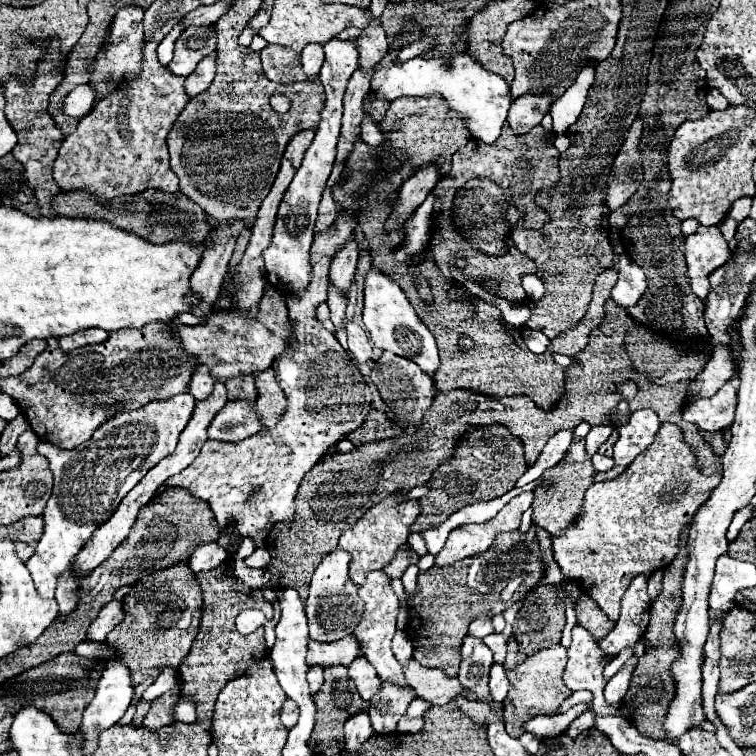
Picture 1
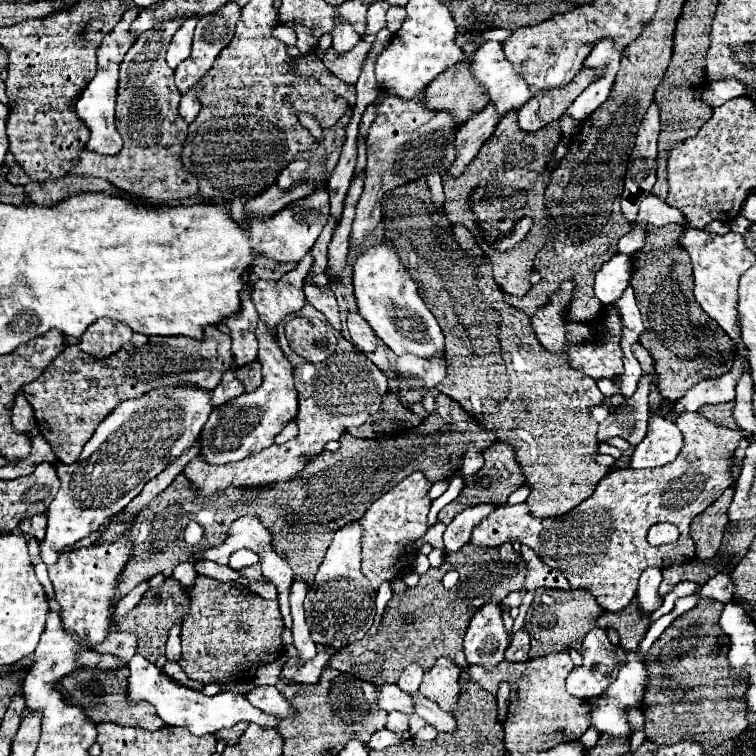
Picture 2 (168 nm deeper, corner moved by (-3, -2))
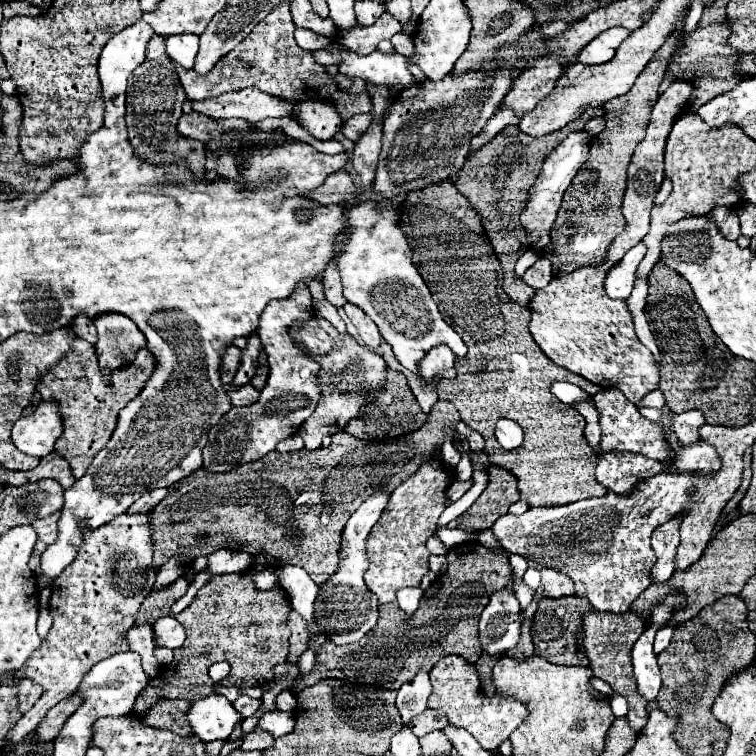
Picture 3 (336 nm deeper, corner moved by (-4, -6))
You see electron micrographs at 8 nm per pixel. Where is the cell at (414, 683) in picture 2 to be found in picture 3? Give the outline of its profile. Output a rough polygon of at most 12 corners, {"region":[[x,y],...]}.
{"region":[[417,673],[397,693],[403,725],[427,709],[429,673]]}

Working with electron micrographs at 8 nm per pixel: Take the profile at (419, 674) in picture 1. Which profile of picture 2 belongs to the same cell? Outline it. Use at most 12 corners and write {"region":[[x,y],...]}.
{"region":[[566,651],[478,665],[460,679],[496,695],[510,681],[510,753],[580,739],[590,705],[572,697]]}

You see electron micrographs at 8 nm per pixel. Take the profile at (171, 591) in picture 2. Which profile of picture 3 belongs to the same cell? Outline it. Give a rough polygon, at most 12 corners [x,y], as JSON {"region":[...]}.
{"region":[[179,577],[143,601],[137,623],[155,623],[169,615],[185,595],[189,581]]}

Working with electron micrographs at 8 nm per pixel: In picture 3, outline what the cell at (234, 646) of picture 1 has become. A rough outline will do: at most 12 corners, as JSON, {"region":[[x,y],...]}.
{"region":[[251,573],[219,575],[177,615],[183,647],[137,697],[265,687],[289,655],[289,599]]}

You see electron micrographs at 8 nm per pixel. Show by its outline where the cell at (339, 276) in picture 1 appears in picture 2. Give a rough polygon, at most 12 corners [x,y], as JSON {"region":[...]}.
{"region":[[382,93],[350,247],[382,221],[386,191],[444,175],[456,125]]}

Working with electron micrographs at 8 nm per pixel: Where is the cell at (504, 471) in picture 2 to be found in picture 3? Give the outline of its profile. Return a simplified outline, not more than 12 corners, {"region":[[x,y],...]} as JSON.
{"region":[[491,465],[487,489],[459,517],[469,533],[489,529],[519,501],[515,475]]}

